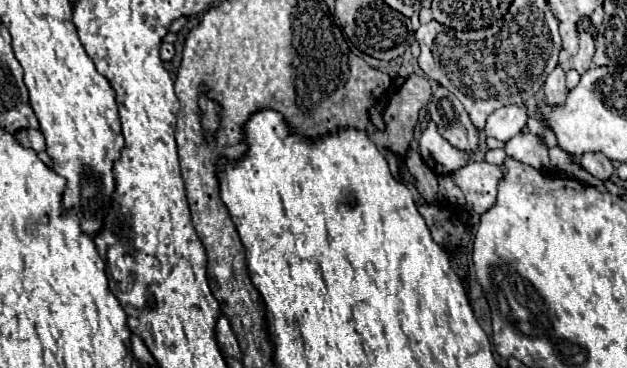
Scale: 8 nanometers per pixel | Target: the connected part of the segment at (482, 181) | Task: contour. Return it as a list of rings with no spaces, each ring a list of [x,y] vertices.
[[[469,162],[467,166],[451,174],[453,182],[463,190],[467,204],[483,216],[497,202],[497,184],[503,180],[503,166],[481,162]]]

